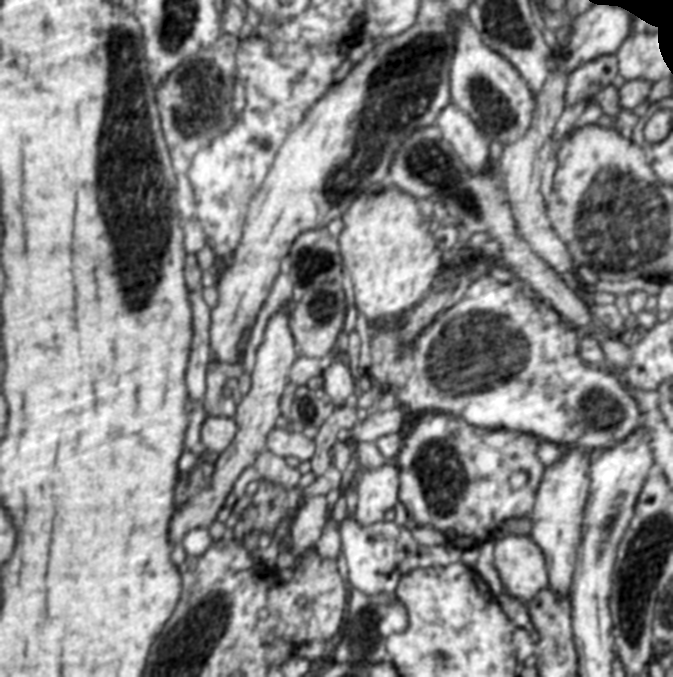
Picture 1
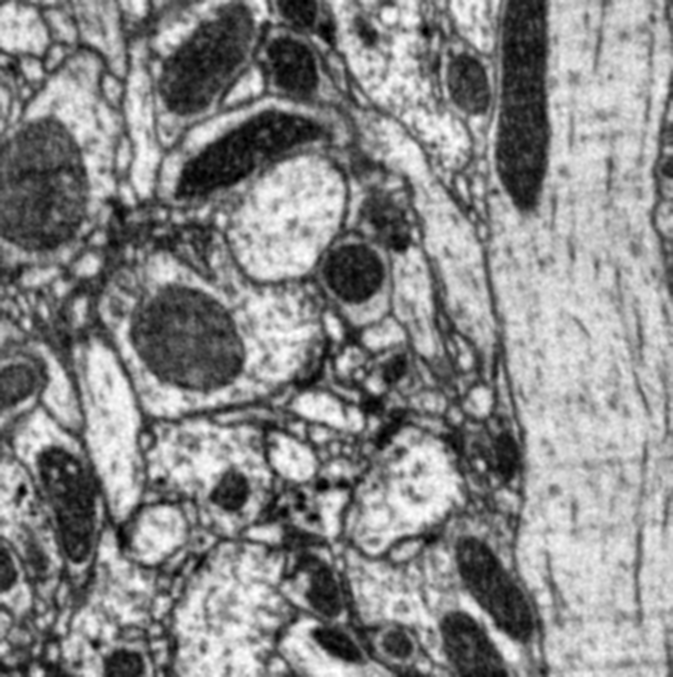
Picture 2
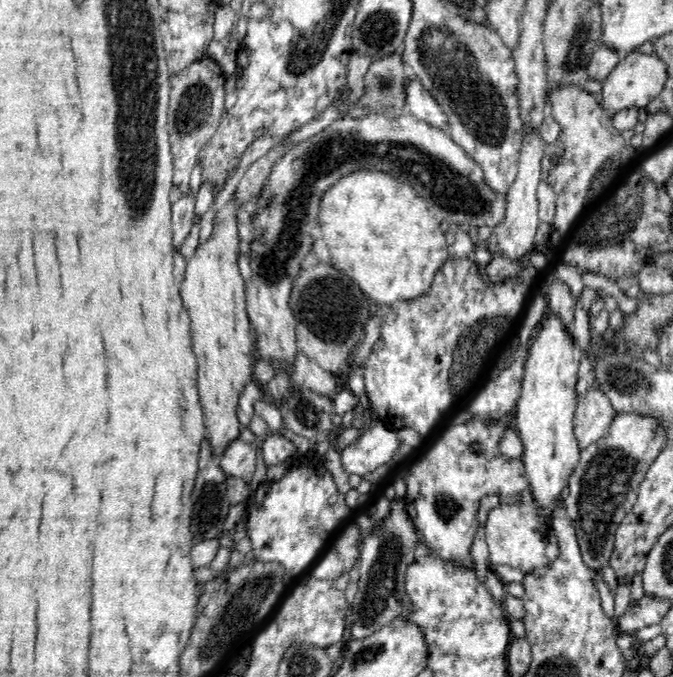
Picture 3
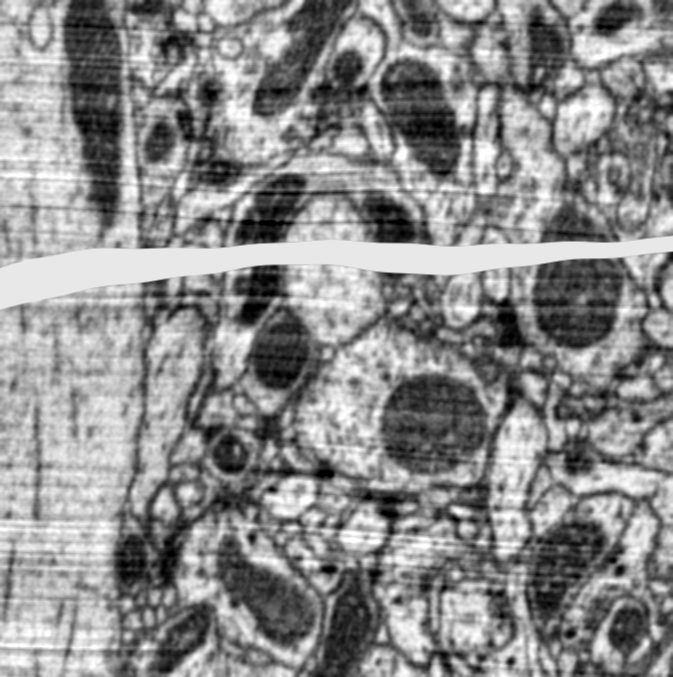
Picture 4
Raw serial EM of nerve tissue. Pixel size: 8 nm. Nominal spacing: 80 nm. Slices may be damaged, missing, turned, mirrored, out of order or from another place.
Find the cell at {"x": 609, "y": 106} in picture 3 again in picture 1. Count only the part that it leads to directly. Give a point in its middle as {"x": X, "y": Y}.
{"x": 653, "y": 57}

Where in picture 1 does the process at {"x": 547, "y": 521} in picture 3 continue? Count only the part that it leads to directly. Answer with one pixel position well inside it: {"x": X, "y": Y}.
{"x": 522, "y": 566}

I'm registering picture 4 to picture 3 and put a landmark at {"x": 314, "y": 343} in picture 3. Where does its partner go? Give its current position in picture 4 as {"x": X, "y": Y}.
{"x": 259, "y": 388}

